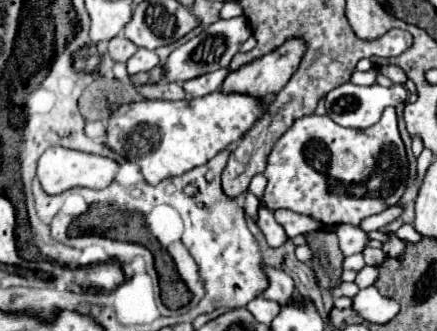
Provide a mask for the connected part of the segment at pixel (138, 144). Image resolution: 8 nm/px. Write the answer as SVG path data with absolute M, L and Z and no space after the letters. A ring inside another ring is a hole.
M217 90L213 94L193 98L193 100L189 100L189 98L177 100L177 102L143 100L143 102L125 104L119 110L115 110L109 118L107 146L111 150L115 150L119 156L123 156L125 160L133 160L135 164L139 164L141 174L145 176L145 180L149 184L159 184L161 180L181 176L181 174L209 162L229 144L239 142L243 138L243 134L259 120L259 114L263 114L263 110L267 110L267 102L269 100L265 100L265 98L263 98L263 102L259 102L259 98L251 98L251 94L223 94L221 90Z

